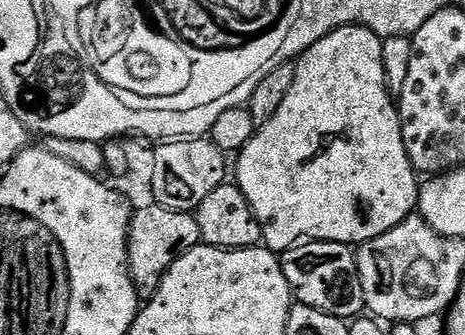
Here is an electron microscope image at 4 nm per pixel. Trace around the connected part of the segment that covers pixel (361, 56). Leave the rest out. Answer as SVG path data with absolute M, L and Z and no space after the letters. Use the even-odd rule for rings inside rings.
M341 27L328 37L316 41L296 60L296 81L288 97L284 97L284 105L276 109L276 117L272 121L261 124L255 130L252 141L243 151L237 152L238 179L236 185L248 197L248 205L252 205L252 213L257 217L262 230L262 243L275 253L290 250L291 247L303 241L321 241L324 243L342 243L349 247L361 245L386 233L399 225L407 216L413 214L417 208L420 181L417 171L411 165L407 150L404 149L402 123L399 113L389 89L386 87L386 70L384 69L383 40L379 39L375 31L367 27Z

